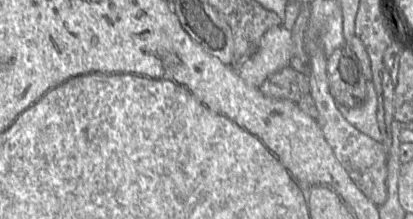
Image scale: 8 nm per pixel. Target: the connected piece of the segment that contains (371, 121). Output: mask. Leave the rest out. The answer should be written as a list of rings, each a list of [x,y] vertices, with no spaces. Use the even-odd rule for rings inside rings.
[[[366,80],[366,96],[362,106],[349,108],[336,104],[343,117],[360,132],[383,143],[383,135],[377,122],[377,95],[372,81]]]

